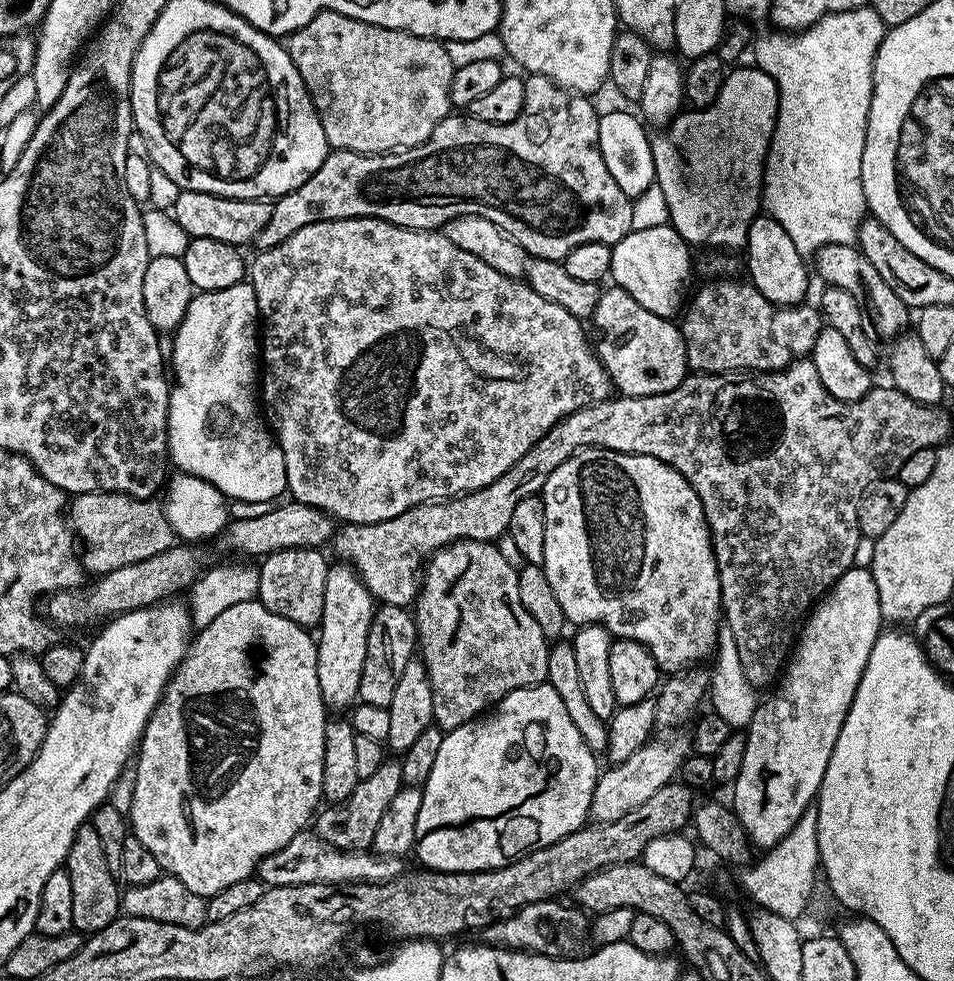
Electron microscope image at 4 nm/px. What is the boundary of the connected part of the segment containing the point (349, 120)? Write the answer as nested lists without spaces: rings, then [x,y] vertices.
[[[320,12],[313,20],[306,22],[306,26],[302,26],[297,32],[287,37],[286,47],[302,82],[306,86],[308,95],[312,98],[312,105],[320,116],[322,130],[328,139],[329,149],[342,152],[362,152],[370,156],[378,156],[386,152],[413,148],[422,142],[426,142],[426,138],[430,138],[430,134],[434,134],[434,126],[438,126],[438,122],[442,122],[450,115],[452,108],[450,82],[452,81],[454,66],[450,62],[447,47],[441,41],[433,40],[430,36],[415,36],[397,28],[374,26],[370,22],[355,20],[346,14],[338,14],[337,12]]]

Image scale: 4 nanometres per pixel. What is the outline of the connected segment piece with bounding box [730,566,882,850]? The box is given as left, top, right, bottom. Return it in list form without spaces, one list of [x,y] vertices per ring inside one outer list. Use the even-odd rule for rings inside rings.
[[[860,567],[847,568],[836,583],[816,601],[799,629],[794,651],[775,685],[776,693],[765,704],[763,701],[757,707],[746,729],[746,754],[742,758],[742,770],[730,788],[730,807],[757,849],[767,850],[775,846],[784,835],[793,830],[809,804],[819,797],[834,742],[838,742],[842,722],[846,722],[846,714],[854,702],[854,694],[866,670],[870,650],[874,650],[874,642],[881,634],[878,586],[872,577],[871,567]]]

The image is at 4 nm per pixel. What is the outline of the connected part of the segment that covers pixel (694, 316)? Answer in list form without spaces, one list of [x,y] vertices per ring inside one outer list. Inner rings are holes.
[[[716,278],[713,284],[700,288],[696,297],[687,301],[683,309],[684,321],[678,327],[684,336],[688,367],[693,373],[701,372],[777,372],[790,366],[796,360],[803,360],[818,342],[822,327],[819,307],[801,302],[795,306],[785,306],[770,302],[750,282],[736,278]]]

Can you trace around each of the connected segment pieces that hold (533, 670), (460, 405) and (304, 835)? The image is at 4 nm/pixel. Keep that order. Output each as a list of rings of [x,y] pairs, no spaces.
[[[456,540],[444,548],[439,548],[428,557],[420,581],[420,591],[416,593],[414,601],[414,619],[416,622],[416,639],[418,641],[418,656],[424,661],[426,674],[430,678],[430,690],[434,694],[434,714],[432,723],[443,732],[453,732],[458,726],[470,722],[474,717],[488,711],[492,705],[497,704],[503,696],[519,688],[529,688],[535,684],[543,684],[548,678],[548,649],[549,641],[542,634],[542,626],[530,618],[526,606],[522,606],[522,597],[518,594],[518,570],[502,558],[495,543],[486,540]]]
[[[359,216],[349,220],[327,220],[302,226],[302,230],[298,230],[298,234],[294,234],[286,242],[265,252],[257,251],[255,255],[256,257],[250,260],[250,283],[258,302],[259,319],[262,321],[262,412],[274,433],[276,443],[282,450],[282,458],[286,462],[287,491],[290,496],[292,492],[291,499],[298,504],[314,506],[338,522],[344,524],[386,522],[386,518],[398,518],[398,514],[419,504],[450,500],[466,492],[477,492],[480,488],[490,486],[490,482],[502,478],[502,474],[506,474],[506,470],[510,470],[510,466],[514,466],[514,462],[518,462],[518,458],[522,458],[522,454],[526,454],[526,450],[530,450],[530,446],[534,446],[534,442],[538,442],[538,438],[542,438],[542,434],[551,430],[563,416],[574,414],[586,406],[602,402],[613,395],[612,379],[597,358],[590,343],[589,333],[588,336],[584,333],[584,328],[580,325],[583,324],[581,317],[570,314],[570,310],[562,310],[562,306],[542,298],[542,294],[534,294],[532,287],[523,279],[498,274],[494,266],[486,266],[486,262],[474,258],[474,254],[466,254],[466,250],[458,250],[458,246],[454,246],[454,242],[450,242],[450,238],[446,238],[443,231],[399,228],[385,220],[371,220],[369,216]]]
[[[315,831],[299,832],[282,850],[270,854],[258,869],[265,885],[298,886],[299,884],[381,884],[398,878],[405,871],[405,861],[399,856],[378,856],[371,850],[345,852],[327,844]]]

